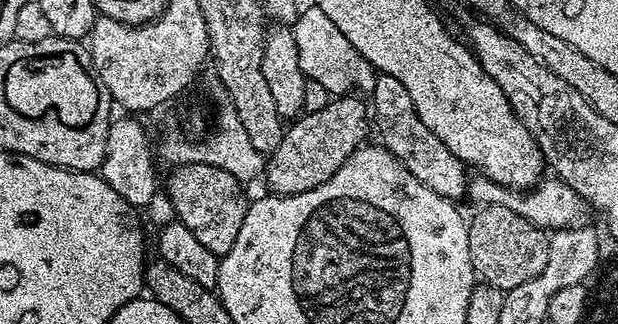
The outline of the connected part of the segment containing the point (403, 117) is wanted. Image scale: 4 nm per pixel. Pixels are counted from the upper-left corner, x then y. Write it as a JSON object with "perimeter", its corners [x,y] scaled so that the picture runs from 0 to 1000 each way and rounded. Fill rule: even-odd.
{"perimeter":[[[612,231],[600,306],[600,370],[607,386],[607,407],[617,417],[615,441],[620,454],[639,475],[639,488],[646,488],[646,500],[652,500],[652,512],[659,512],[659,525],[665,525],[665,537],[672,537],[672,549],[678,549],[678,562],[691,574],[691,586],[704,586],[710,611],[751,620],[761,559],[761,546],[752,543],[756,512],[743,488],[736,488],[736,475],[730,475],[730,463],[723,463],[723,451],[717,451],[717,438],[710,438],[710,426],[704,426],[697,401],[691,401],[691,389],[684,389],[684,364],[678,364],[672,315],[665,315],[665,290],[659,290],[652,253],[631,235]]]}

